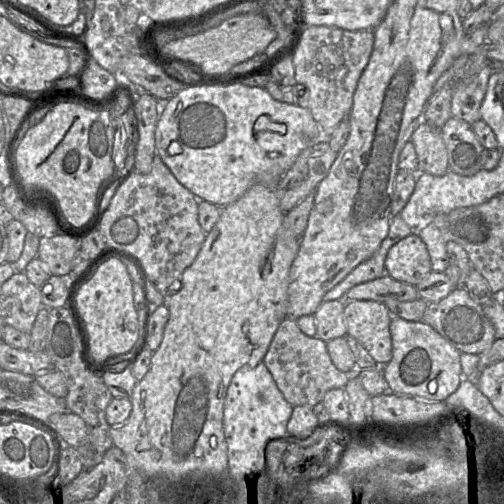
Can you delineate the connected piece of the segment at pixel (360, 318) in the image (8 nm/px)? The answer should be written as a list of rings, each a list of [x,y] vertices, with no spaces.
[[[351,300],[345,303],[347,335],[358,340],[378,366],[392,359],[390,323],[392,315],[385,303],[374,300]]]

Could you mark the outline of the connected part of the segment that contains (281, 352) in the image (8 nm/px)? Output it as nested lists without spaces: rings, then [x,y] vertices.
[[[285,318],[279,325],[271,344],[262,361],[284,396],[285,400],[293,407],[311,406],[321,403],[324,395],[332,389],[344,389],[350,379],[350,375],[339,371],[331,361],[327,351],[326,342],[317,336],[309,337],[298,327],[293,318]]]

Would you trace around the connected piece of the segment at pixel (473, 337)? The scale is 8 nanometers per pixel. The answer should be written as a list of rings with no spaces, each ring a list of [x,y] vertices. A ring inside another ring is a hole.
[[[457,286],[447,297],[428,304],[423,321],[433,327],[460,352],[480,355],[496,340],[494,327],[484,314],[482,307],[471,298],[465,288]]]

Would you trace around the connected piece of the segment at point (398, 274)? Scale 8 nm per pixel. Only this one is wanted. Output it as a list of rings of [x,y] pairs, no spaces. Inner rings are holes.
[[[411,233],[394,244],[385,260],[385,274],[416,286],[432,271],[426,244],[418,233]]]

